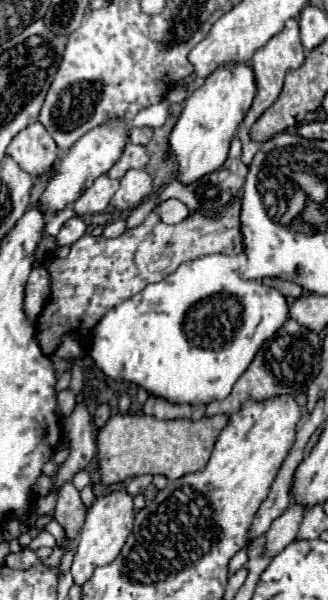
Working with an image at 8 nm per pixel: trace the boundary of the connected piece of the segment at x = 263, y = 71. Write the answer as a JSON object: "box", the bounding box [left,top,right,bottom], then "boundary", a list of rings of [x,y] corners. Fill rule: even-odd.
{"box":[238,19,306,165],"boundary":[[[296,19],[286,21],[286,27],[284,27],[278,35],[274,35],[262,49],[258,49],[258,51],[254,53],[254,57],[252,57],[250,63],[252,63],[254,73],[256,73],[258,93],[256,93],[254,103],[252,103],[250,111],[246,113],[242,125],[238,127],[238,137],[240,137],[240,141],[242,141],[242,161],[244,161],[246,165],[252,163],[256,151],[264,145],[264,143],[254,143],[254,141],[250,139],[248,131],[250,131],[250,127],[252,127],[252,123],[278,99],[278,95],[280,95],[280,91],[282,91],[282,85],[284,85],[286,73],[298,69],[298,67],[304,63],[304,57],[306,57],[306,55],[304,55],[304,47],[300,45],[300,29],[298,29],[298,21],[296,21]]]}

